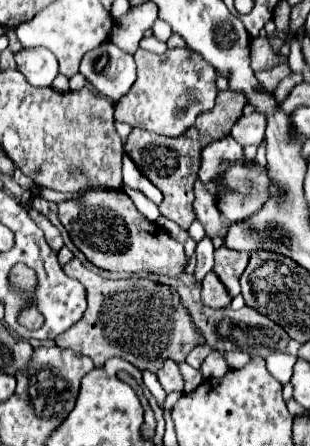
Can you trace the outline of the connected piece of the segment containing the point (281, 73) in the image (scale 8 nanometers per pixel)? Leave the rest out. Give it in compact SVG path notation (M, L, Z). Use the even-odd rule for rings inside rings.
M278 64L278 66L274 66L272 70L260 72L258 80L260 80L260 84L262 84L268 92L272 92L272 90L276 88L276 84L278 84L282 78L290 76L290 72L292 72L292 70L288 68L288 64Z

